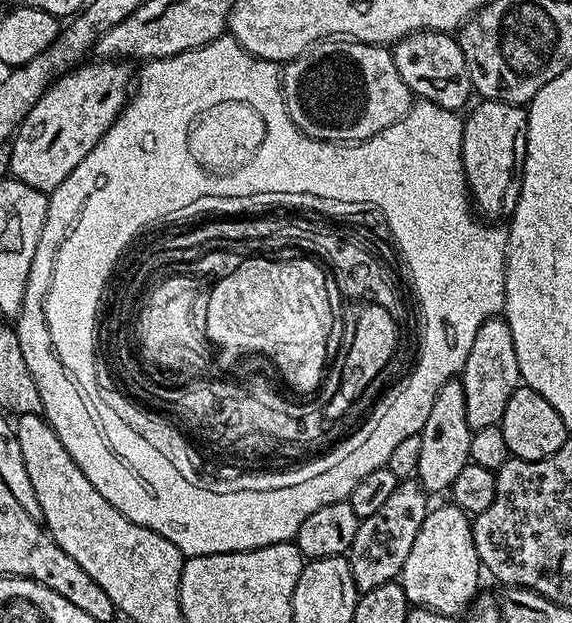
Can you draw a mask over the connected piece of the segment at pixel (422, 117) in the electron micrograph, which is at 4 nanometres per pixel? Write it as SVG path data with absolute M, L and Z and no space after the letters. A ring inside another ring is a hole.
M220 37L220 38L218 38L218 39L214 39L214 40L213 40L213 42L212 42L212 43L206 43L206 44L205 44L205 45L204 45L204 46L203 46L203 47L198 47L198 48L197 48L197 49L193 49L193 50L192 50L192 51L186 51L186 52L185 52L185 53L181 53L181 54L180 54L180 55L171 55L171 56L170 56L170 57L169 57L169 58L168 58L168 59L153 59L153 60L150 60L150 61L147 61L147 62L144 62L144 63L143 63L143 64L142 64L142 67L143 67L143 69L142 69L142 70L141 70L141 71L140 71L140 73L139 73L139 71L138 71L138 73L137 73L137 82L136 82L136 83L135 83L135 84L134 84L134 87L133 87L133 94L132 94L132 95L131 95L131 96L130 96L130 98L128 98L128 100L127 100L127 106L126 106L126 107L124 107L124 108L123 108L123 111L122 111L122 112L121 112L121 114L120 114L120 115L119 115L119 116L118 116L118 117L116 117L116 118L115 118L115 124L114 124L114 125L112 125L112 126L111 126L111 128L109 128L109 130L108 130L108 131L107 131L107 132L106 132L106 133L105 133L105 137L101 137L101 141L97 141L97 145L93 145L93 149L89 149L89 157L85 157L85 161L81 161L81 165L77 165L77 169L73 169L73 173L69 173L69 177L65 177L65 181L61 181L61 185L57 185L57 189L56 189L56 190L55 190L55 191L52 191L52 192L50 192L50 194L48 194L48 195L47 195L47 216L46 216L46 217L45 217L45 225L44 225L44 226L43 226L43 228L42 228L42 229L41 229L41 241L37 241L37 253L36 253L36 254L35 254L35 256L34 256L34 257L33 257L33 265L32 265L32 266L31 266L31 271L30 271L30 272L29 272L29 273L28 273L28 274L27 274L27 275L26 275L26 277L25 277L25 282L24 282L24 283L27 283L27 284L25 284L25 285L24 285L24 287L23 287L23 304L21 304L21 305L20 305L20 307L19 307L19 323L18 323L18 322L17 322L17 334L18 334L18 337L19 337L19 344L20 344L20 345L21 345L21 353L25 353L25 365L29 365L29 373L33 373L33 381L37 381L37 393L41 393L41 405L42 405L42 406L43 406L43 410L42 410L42 412L41 412L41 414L42 414L42 416L43 416L43 418L44 418L44 419L46 419L46 420L47 420L47 424L49 424L49 425L50 425L50 427L52 427L52 428L53 428L53 429L54 429L54 431L55 431L55 432L56 432L56 433L57 433L57 437L61 437L61 445L65 445L65 453L69 453L69 457L73 457L73 461L77 461L77 469L81 469L81 473L85 473L85 477L89 477L89 485L93 485L93 489L97 489L97 493L101 493L101 497L105 497L105 501L109 501L109 505L113 505L113 509L117 509L117 513L121 513L121 514L122 514L122 515L124 515L124 516L125 516L125 517L129 517L129 521L133 521L133 522L134 522L134 523L136 523L136 524L137 524L137 525L141 525L141 526L142 526L142 527L144 527L144 528L145 528L145 529L149 529L149 530L150 530L150 531L152 531L152 532L153 532L153 533L157 533L157 534L158 534L158 535L160 535L160 536L161 536L161 537L165 537L165 541L169 541L169 542L170 542L170 543L171 543L171 544L173 544L173 545L174 545L174 546L175 546L175 548L177 548L177 549L178 549L178 551L182 551L182 552L183 552L183 554L184 554L184 556L187 556L187 557L190 557L190 556L193 556L193 555L216 555L216 554L217 554L217 553L229 553L229 552L230 552L230 551L252 551L252 550L253 550L253 549L257 549L257 548L258 548L258 547L264 547L264 546L265 546L265 545L273 545L273 544L274 544L274 543L286 543L286 542L288 542L288 541L291 541L291 540L294 540L294 537L295 537L295 535L296 535L296 533L298 533L298 531L299 531L299 530L300 530L300 529L301 529L301 525L305 525L305 520L307 520L307 518L308 518L308 517L309 517L309 516L310 516L310 515L311 515L311 514L313 514L313 513L317 513L317 509L321 509L321 508L322 508L322 507L324 507L324 506L325 506L325 505L333 505L333 504L334 504L334 503L341 503L341 502L344 502L344 501L347 501L347 500L350 500L350 498L351 498L351 494L352 494L352 493L353 493L353 489L357 489L357 485L358 485L358 483L359 483L359 482L360 482L360 481L361 481L361 480L363 480L363 478L365 478L365 477L366 477L366 476L367 476L367 474L368 474L368 473L373 473L373 469L381 469L381 468L382 468L382 467L385 467L385 466L387 466L387 462L388 462L388 461L389 461L389 457L390 457L390 455L392 455L392 453L393 453L393 452L395 452L395 451L396 451L396 450L397 450L397 445L401 445L401 441L405 441L405 440L406 440L406 439L407 439L407 438L408 438L408 437L413 437L413 436L414 436L414 435L417 435L417 434L418 434L418 433L419 433L419 431L420 431L420 430L421 430L421 429L425 429L425 421L426 421L426 419L428 419L428 417L429 417L429 409L430 409L430 408L431 408L431 406L432 406L432 405L433 405L433 401L434 401L434 400L435 400L435 398L436 398L436 397L437 397L437 393L438 393L438 392L439 392L439 390L440 390L440 389L441 389L441 385L445 385L445 384L446 384L446 383L447 383L447 382L449 382L449 380L450 380L450 379L453 379L453 378L456 378L456 376L458 376L458 375L459 375L459 374L460 374L460 372L462 372L462 369L463 369L463 366L464 366L464 365L465 365L465 361L466 361L466 360L467 360L467 358L468 358L468 357L469 357L469 349L473 349L473 337L477 337L477 329L481 329L481 325L482 325L482 324L483 324L483 323L484 323L484 321L485 321L485 320L487 320L487 319L493 319L493 318L496 318L496 316L498 316L498 315L499 315L499 314L500 314L500 312L502 312L502 311L503 311L503 303L502 303L502 302L501 302L501 297L505 297L505 287L501 287L501 285L505 285L505 269L506 269L506 268L507 268L507 233L508 233L508 228L507 228L507 227L506 227L506 226L503 226L503 225L488 225L488 224L487 224L487 223L486 223L486 222L483 222L483 221L480 221L480 220L479 220L479 219L478 219L478 218L476 218L476 216L475 216L475 215L474 215L474 214L473 214L473 207L472 207L472 204L471 204L471 203L470 203L470 202L469 202L469 188L468 188L468 185L467 185L467 178L466 178L466 177L465 177L465 173L464 173L464 172L463 172L463 154L462 154L462 153L461 153L461 145L462 145L462 144L463 144L463 119L462 119L462 118L461 118L461 115L460 115L460 112L457 112L457 111L450 111L450 110L449 110L449 109L441 109L441 105L433 105L433 104L432 104L432 103L425 103L425 102L422 102L422 101L419 101L419 102L416 102L416 103L415 103L415 104L414 104L414 106L412 106L412 108L411 108L411 110L410 110L410 111L408 111L408 113L407 113L407 115L406 115L406 117L405 117L405 118L403 118L403 119L398 119L398 121L396 121L396 123L394 123L394 124L393 124L393 125L389 125L389 126L388 126L388 127L386 127L386 128L385 128L385 129L381 129L381 133L377 133L377 134L376 134L376 135L374 135L374 136L373 136L373 137L369 137L369 138L368 138L368 139L365 139L365 140L363 140L363 142L362 142L362 143L356 143L356 144L354 144L354 145L344 145L344 144L341 144L341 143L326 143L326 141L325 141L325 140L324 140L324 139L314 139L314 138L313 138L313 137L309 137L309 136L308 136L308 135L306 135L306 134L305 134L305 133L301 133L301 129L297 129L297 125L293 125L293 117L289 117L289 109L288 109L288 108L287 108L287 106L286 106L286 105L285 105L285 97L284 97L284 96L283 96L283 80L282 80L282 78L281 78L281 71L280 71L280 68L279 68L279 67L278 67L278 66L276 66L276 64L274 64L274 63L272 63L272 62L271 62L271 60L270 60L270 59L259 59L259 58L258 58L258 57L257 57L257 56L256 56L256 55L251 55L251 54L250 54L250 53L248 53L248 52L247 52L247 50L246 50L246 49L245 49L245 48L243 48L243 46L241 46L241 45L240 45L240 44L239 44L239 43L238 43L238 41L237 41L237 40L236 40L236 39L234 39L234 37ZM191 115L203 115L203 123L187 123L187 119L191 119ZM195 135L199 135L199 139L203 139L203 143L199 143L199 151L203 151L203 155L191 155L191 159L195 159L195 163L199 163L199 167L203 167L203 171L207 171L207 175L215 175L215 179L223 179L223 175L235 175L235 171L243 171L243 167L247 167L247 163L251 163L251 159L255 159L255 183L259 183L259 187L263 187L263 179L267 179L267 191L284 191L284 192L285 192L285 193L286 193L286 195L288 195L288 196L289 196L289 197L312 197L312 198L313 198L313 199L314 199L314 200L317 200L317 201L330 201L330 202L331 202L331 203L332 203L332 204L336 204L336 203L340 203L340 202L341 202L341 201L354 201L354 200L372 200L372 202L374 202L374 203L379 203L379 205L380 205L380 207L383 207L383 211L385 211L385 212L386 212L386 214L387 214L387 219L389 219L389 220L391 220L391 228L394 228L394 236L396 236L396 237L397 237L397 239L398 239L398 240L399 240L399 243L400 243L400 244L402 244L402 249L403 249L403 250L405 250L405 251L406 251L406 257L407 257L407 259L408 259L408 260L409 260L409 262L410 262L410 266L411 266L411 272L412 272L412 273L413 273L413 274L414 274L414 276L415 276L415 279L416 279L416 284L417 284L417 286L418 286L418 290L417 290L417 294L418 294L418 296L419 296L419 297L421 297L421 300L422 300L422 303L423 303L423 311L427 311L427 343L423 343L423 363L419 363L419 366L418 366L418 367L417 367L417 369L416 369L416 370L415 370L415 372L414 372L414 374L413 374L413 377L412 377L412 378L411 378L411 380L410 380L410 382L406 382L406 383L405 383L405 385L404 385L404 386L401 386L401 387L398 387L398 388L397 388L397 389L396 389L396 390L393 390L393 391L391 391L391 394L389 394L389 395L386 395L386 398L384 398L384 399L383 399L383 404L382 404L382 405L380 405L380 407L378 407L378 410L377 410L377 411L375 411L375 416L373 416L373 423L372 423L372 425L371 425L371 428L370 428L370 430L369 430L369 431L368 431L368 432L367 432L367 434L366 434L366 435L364 435L364 436L363 436L363 438L362 438L362 439L360 439L360 440L359 440L359 442L358 442L358 443L356 443L356 444L355 444L355 446L354 446L354 447L352 447L352 448L350 448L350 449L348 449L348 450L346 450L346 451L344 451L344 452L343 452L343 453L342 453L342 454L341 454L341 455L339 455L339 457L338 457L338 458L337 458L337 459L335 459L335 460L334 460L334 461L331 461L331 462L328 462L328 463L327 463L327 464L326 464L326 465L323 465L323 466L320 466L320 467L319 467L319 468L318 468L318 469L315 469L315 470L312 470L312 471L311 471L311 472L310 472L310 473L307 473L307 474L305 474L305 475L303 475L303 476L302 476L302 477L299 477L299 478L296 478L296 479L295 479L295 480L294 480L294 481L287 481L287 482L284 482L284 483L283 483L283 484L282 484L282 485L273 485L273 480L272 480L272 479L270 479L270 478L269 478L269 476L268 476L268 475L267 475L267 474L265 474L265 473L264 473L264 472L263 472L263 471L262 471L262 472L261 472L261 473L253 473L253 474L252 474L252 475L250 475L250 476L249 476L249 477L241 477L241 476L240 476L240 475L237 475L237 476L234 476L234 478L232 478L232 479L231 479L231 480L230 480L230 481L227 481L227 482L231 482L231 483L223 483L223 484L221 484L221 485L220 485L220 487L218 487L218 485L219 485L219 483L218 483L218 482L215 482L215 481L213 481L213 482L211 482L211 483L210 483L210 484L209 484L209 485L208 485L208 486L207 486L207 491L195 491L195 487L191 487L191 483L183 483L183 479L179 479L179 475L175 475L175 471L177 471L177 473L179 473L179 471L181 471L181 473L183 473L183 475L185 475L185 477L187 477L187 479L191 479L191 463L187 463L187 451L183 451L183 442L181 442L181 437L183 437L183 436L185 436L185 435L187 435L187 439L191 439L191 444L193 444L193 443L195 443L195 447L199 447L199 451L203 451L203 454L202 454L202 455L207 455L207 441L206 441L206 440L207 440L207 425L209 425L209 419L213 419L213 417L215 417L215 411L217 411L217 409L215 409L215 405L213 405L213 403L215 403L215 395L213 395L213 391L207 391L207 385L197 385L197 383L191 383L191 385L189 385L189 389L183 389L183 391L159 391L159 407L160 407L160 409L161 409L161 410L162 410L162 411L163 411L163 413L165 413L165 414L169 414L169 415L171 415L171 416L173 416L173 417L177 417L177 419L178 419L178 420L179 420L179 423L183 423L183 421L195 421L195 427L187 427L187 431L183 431L183 434L181 434L181 435L175 435L175 431L167 431L167 427L163 427L163 423L155 423L155 419L150 419L150 418L149 418L149 413L148 413L148 412L147 412L147 411L142 411L142 410L141 410L141 409L139 409L139 408L138 408L138 405L140 405L140 404L142 404L142 403L147 403L147 399L143 399L143 395L131 395L131 396L129 396L129 398L128 398L128 396L126 396L126 395L124 395L124 394L123 394L123 392L122 392L122 391L120 391L120 390L118 390L118 389L113 389L113 390L111 390L111 391L112 391L112 392L111 392L111 393L110 393L110 391L109 391L109 390L107 390L107 389L101 389L101 387L93 387L93 385L101 385L101 379L100 379L100 376L99 376L99 375L98 375L98 374L95 374L95 351L96 351L96 352L97 352L97 338L96 338L96 336L95 336L95 332L93 332L93 330L92 330L92 311L95 311L95 301L96 301L96 296L97 296L97 295L99 295L99 288L100 288L100 284L101 284L101 283L103 283L103 279L104 279L104 276L105 276L105 275L107 275L107 270L108 270L108 268L109 268L109 267L111 267L111 263L112 263L112 259L115 259L115 255L116 255L116 252L119 252L119 249L120 249L120 247L123 247L123 243L125 243L125 242L126 242L126 241L127 241L127 239L128 239L128 236L130 236L130 235L131 235L131 234L132 234L132 232L134 232L134 231L135 231L135 230L136 230L136 228L137 228L137 227L139 227L139 225L140 225L140 224L143 224L143 223L146 223L146 222L147 222L147 221L148 221L148 220L151 220L151 219L155 219L155 216L160 216L160 215L163 215L163 214L165 214L165 213L166 213L166 212L171 212L171 211L176 211L176 208L184 208L184 206L185 206L185 205L190 205L190 203L191 203L191 202L192 202L192 201L194 201L194 200L195 200L195 199L199 199L199 198L200 198L200 197L201 197L201 196L202 196L202 195L203 195L203 183L195 183L195 167L191 167L191 159L187 159L187 151L195 151ZM98 391L99 391L99 403L100 403L100 405L101 405L101 406L102 406L102 407L104 407L104 409L105 409L105 415L106 415L106 416L107 416L107 418L108 418L108 420L110 420L110 422L111 422L111 423L112 423L112 424L114 424L114 426L115 426L115 459L117 459L117 461L121 461L121 463L123 463L123 467L125 467L125 469L127 469L127 471L129 471L129 475L121 475L121 473L111 473L111 475L115 475L115 477L111 477L111 475L109 475L109 473L103 473L103 463L97 463L97 461L101 461L101 459L99 459L99 455L101 455L101 453L95 453L95 449L91 449L91 421L89 421L89 415L93 415L93 417L95 417L95 419L100 419L100 418L101 418L101 416L103 416L103 415L97 415L97 413L95 413L95 409L97 409L97 407L95 407L95 405L93 405L93 403L95 403L95 399L93 399L93 393L98 393Z

